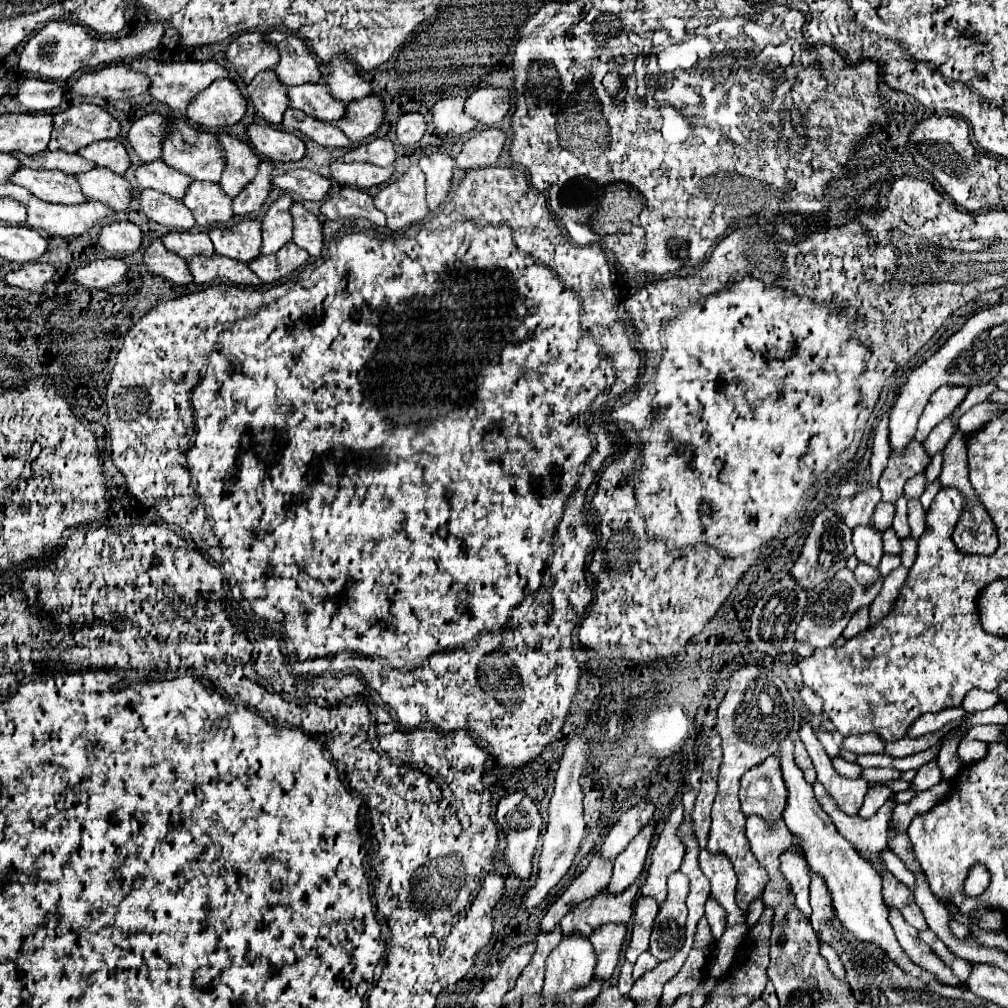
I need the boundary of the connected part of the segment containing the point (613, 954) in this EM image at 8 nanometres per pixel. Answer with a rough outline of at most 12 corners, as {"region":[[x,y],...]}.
{"region":[[606,923],[592,931],[596,977],[604,981],[618,963],[626,925]]}

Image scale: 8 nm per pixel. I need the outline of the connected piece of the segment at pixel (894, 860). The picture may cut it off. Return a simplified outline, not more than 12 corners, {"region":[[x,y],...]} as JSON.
{"region":[[889,849],[883,852],[887,869],[914,891],[914,877]]}

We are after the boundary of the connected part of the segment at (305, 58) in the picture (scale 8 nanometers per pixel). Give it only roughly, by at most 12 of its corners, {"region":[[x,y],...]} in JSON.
{"region":[[290,33],[268,37],[280,49],[276,75],[286,85],[320,83],[308,45]]}

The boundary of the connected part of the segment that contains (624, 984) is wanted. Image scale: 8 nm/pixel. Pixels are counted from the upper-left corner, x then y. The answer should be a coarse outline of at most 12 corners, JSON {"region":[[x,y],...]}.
{"region":[[632,963],[622,965],[618,989],[626,995],[634,985]]}

